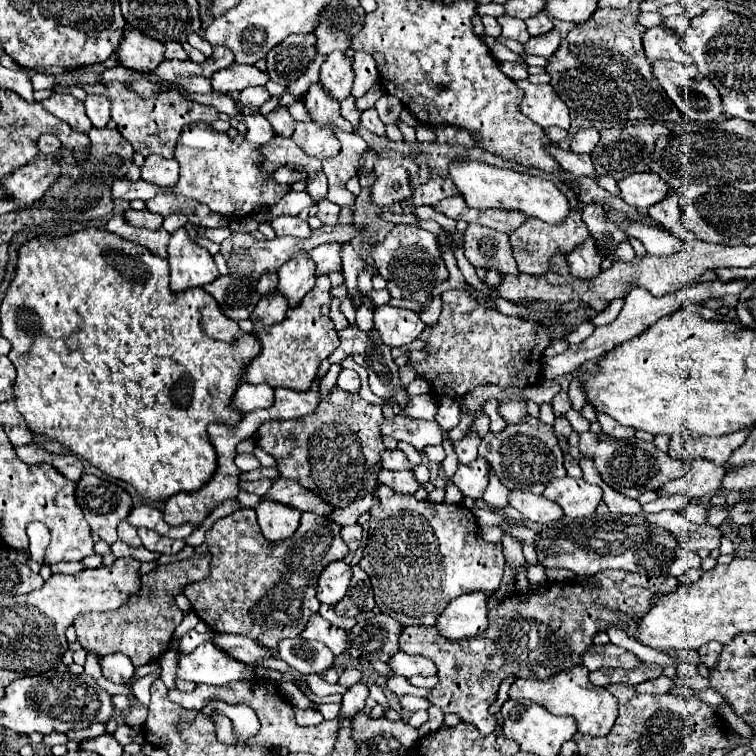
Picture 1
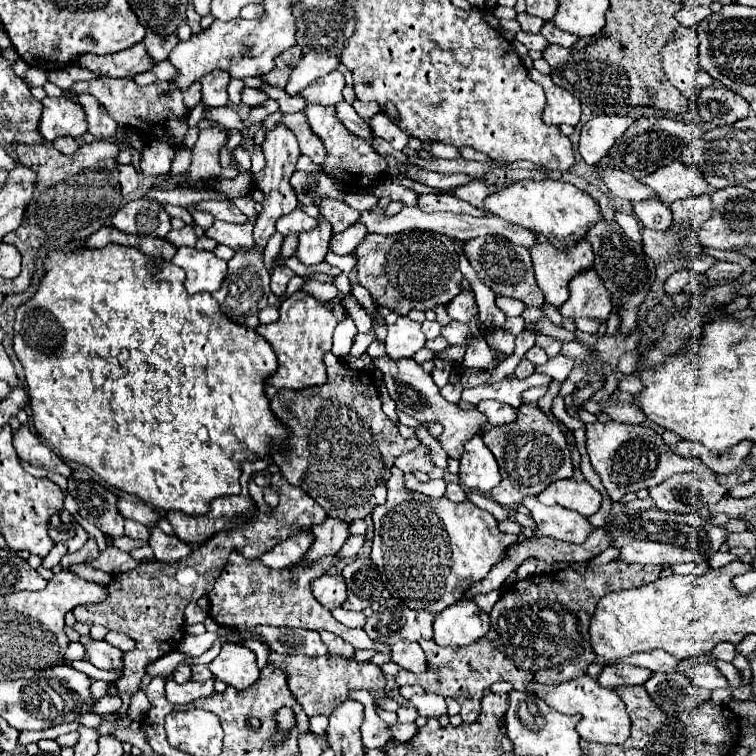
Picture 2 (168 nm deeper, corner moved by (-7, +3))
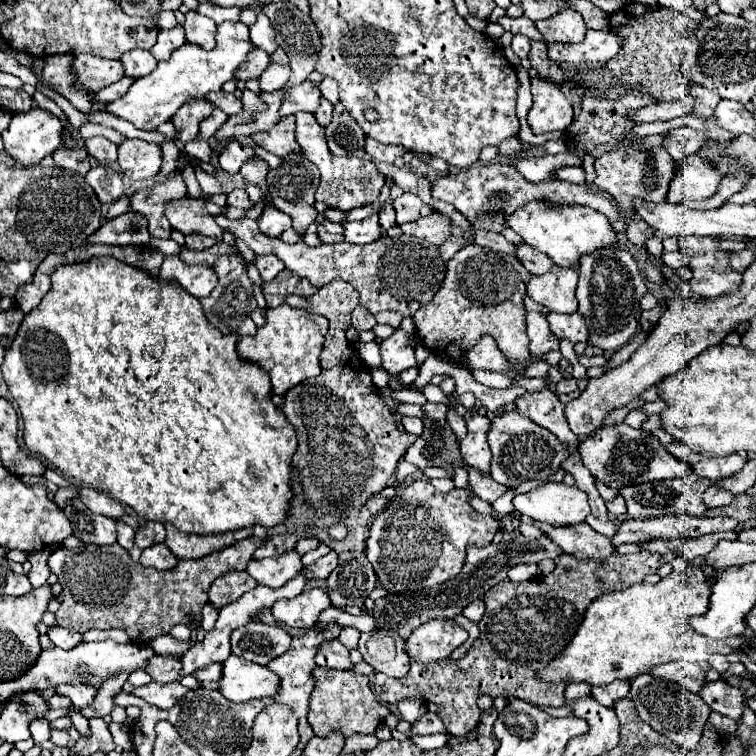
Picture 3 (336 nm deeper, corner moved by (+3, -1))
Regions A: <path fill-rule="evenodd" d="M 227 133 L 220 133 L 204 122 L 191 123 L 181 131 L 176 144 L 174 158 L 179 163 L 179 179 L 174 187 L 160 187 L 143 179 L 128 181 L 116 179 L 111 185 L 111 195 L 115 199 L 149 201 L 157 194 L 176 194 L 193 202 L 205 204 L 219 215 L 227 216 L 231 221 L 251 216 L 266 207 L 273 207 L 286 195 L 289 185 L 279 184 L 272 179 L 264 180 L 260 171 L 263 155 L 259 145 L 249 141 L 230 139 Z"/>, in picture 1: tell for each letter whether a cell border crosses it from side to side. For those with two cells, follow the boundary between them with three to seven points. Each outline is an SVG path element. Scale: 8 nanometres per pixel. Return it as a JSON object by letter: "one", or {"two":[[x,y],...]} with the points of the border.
{"A":"one"}

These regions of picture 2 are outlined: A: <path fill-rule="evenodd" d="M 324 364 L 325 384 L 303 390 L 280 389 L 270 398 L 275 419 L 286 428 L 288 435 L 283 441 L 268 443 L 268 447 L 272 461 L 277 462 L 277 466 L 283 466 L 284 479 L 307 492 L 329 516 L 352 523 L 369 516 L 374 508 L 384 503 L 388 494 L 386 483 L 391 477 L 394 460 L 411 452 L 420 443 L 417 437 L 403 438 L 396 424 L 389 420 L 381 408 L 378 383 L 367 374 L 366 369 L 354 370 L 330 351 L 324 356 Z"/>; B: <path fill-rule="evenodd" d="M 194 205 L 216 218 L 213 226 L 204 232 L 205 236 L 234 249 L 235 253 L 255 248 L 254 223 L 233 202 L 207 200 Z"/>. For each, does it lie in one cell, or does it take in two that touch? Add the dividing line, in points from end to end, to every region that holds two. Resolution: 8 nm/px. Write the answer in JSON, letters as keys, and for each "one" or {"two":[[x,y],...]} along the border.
{"A":"one","B":{"two":[[216,219],[237,224],[247,221]]}}

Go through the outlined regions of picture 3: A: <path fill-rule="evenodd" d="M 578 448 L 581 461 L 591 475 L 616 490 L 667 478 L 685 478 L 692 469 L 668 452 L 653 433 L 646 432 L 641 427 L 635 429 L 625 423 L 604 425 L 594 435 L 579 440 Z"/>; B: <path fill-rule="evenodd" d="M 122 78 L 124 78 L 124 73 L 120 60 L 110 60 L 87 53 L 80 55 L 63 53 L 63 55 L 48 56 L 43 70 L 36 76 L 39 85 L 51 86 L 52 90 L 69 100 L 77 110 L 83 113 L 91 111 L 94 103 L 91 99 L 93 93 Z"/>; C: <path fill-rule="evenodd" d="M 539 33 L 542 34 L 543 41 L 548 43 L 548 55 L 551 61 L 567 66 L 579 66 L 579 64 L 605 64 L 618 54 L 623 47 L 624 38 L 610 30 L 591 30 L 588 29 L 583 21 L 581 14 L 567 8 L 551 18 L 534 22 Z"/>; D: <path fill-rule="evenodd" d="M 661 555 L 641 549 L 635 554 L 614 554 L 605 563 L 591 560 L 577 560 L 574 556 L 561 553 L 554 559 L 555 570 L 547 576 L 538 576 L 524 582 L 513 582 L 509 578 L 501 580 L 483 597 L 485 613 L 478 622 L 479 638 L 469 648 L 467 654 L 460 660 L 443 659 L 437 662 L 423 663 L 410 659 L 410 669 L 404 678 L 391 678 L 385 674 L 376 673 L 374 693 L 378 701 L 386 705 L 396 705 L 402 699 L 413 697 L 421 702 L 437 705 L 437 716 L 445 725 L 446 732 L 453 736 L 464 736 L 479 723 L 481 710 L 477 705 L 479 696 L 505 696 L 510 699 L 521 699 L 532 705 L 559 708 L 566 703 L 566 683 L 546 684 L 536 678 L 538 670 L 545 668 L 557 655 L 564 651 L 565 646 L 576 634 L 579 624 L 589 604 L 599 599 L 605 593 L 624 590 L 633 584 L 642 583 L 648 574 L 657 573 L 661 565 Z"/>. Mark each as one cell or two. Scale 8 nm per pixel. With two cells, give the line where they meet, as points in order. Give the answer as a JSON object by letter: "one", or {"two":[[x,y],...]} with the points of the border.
{"A":"one","B":{"two":[[74,55],[70,62],[70,68],[75,74],[73,83],[81,91],[92,93]]},"C":{"two":[[588,29],[581,41],[575,43],[548,43]]},"D":"one"}

